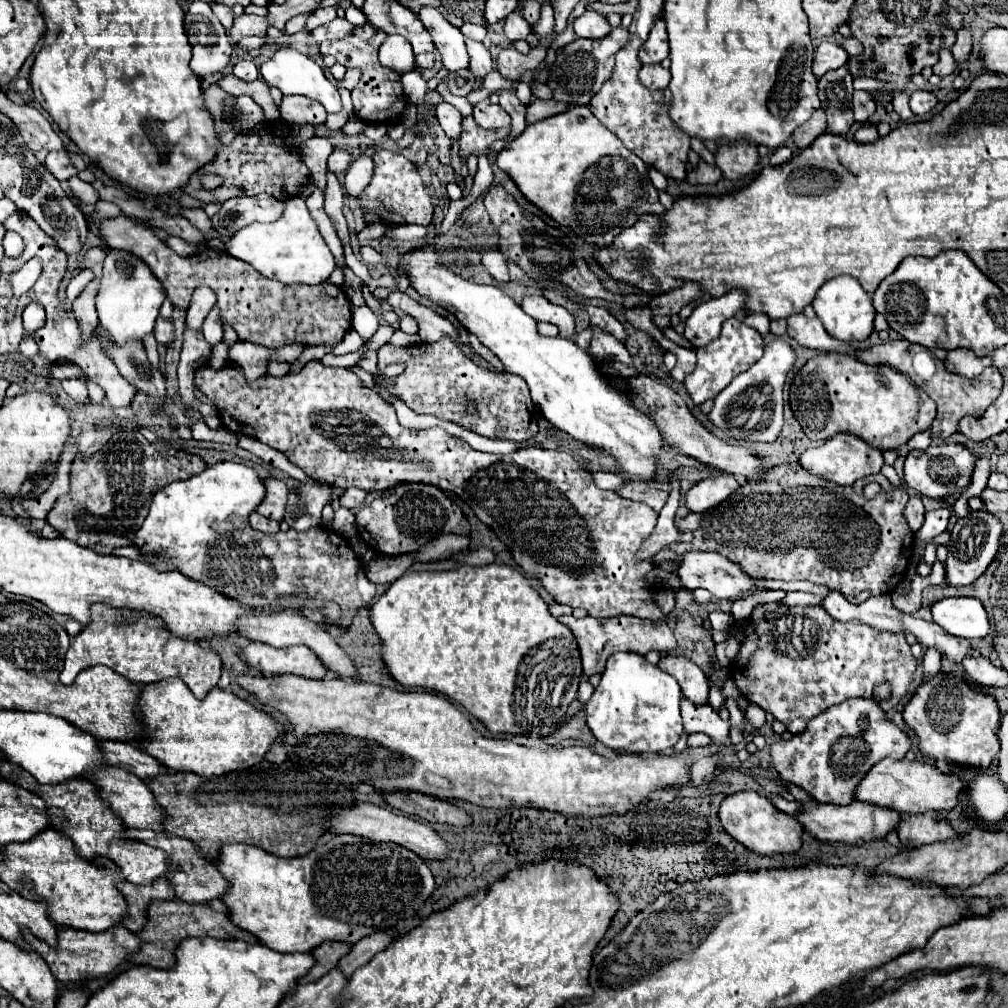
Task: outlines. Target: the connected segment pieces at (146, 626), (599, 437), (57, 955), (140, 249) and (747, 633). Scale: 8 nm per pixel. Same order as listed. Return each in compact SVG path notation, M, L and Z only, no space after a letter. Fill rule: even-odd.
M94 603L90 607L90 615L90 623L84 625L82 631L70 641L66 665L60 673L60 681L64 685L74 683L76 675L92 665L106 665L132 683L142 685L178 675L198 699L204 699L206 693L216 687L222 671L220 657L202 649L202 645L196 641L174 637L160 619L150 617L148 613L116 611L114 607L102 603ZM122 617L126 617L126 621L122 621Z
M426 243L426 245L422 245L420 249L416 249L412 253L412 257L406 259L406 269L408 269L410 285L420 295L428 297L432 303L436 303L436 305L452 311L454 315L458 315L458 321L470 333L474 333L504 363L504 369L508 373L516 373L528 383L532 401L536 403L540 413L552 425L556 425L558 429L570 433L576 441L582 441L588 447L596 447L600 451L606 451L616 461L616 473L626 473L626 475L640 477L640 479L654 479L658 475L658 455L664 451L664 443L662 443L662 435L660 435L656 423L648 415L634 409L630 405L628 395L614 389L596 371L592 357L584 349L580 349L574 341L570 341L566 337L560 337L560 335L558 337L540 335L538 327L536 327L536 321L530 315L526 315L522 311L522 307L514 303L514 299L510 299L506 293L502 293L500 287L478 285L478 283L466 281L460 275L446 269L440 263L438 255L432 251L432 243Z
M58 927L58 947L48 947L44 941L38 941L30 935L28 929L22 931L26 943L36 949L46 963L52 969L52 975L62 983L82 983L86 979L98 979L108 973L112 973L118 965L122 965L128 955L136 953L140 949L140 939L126 927L110 927L104 933L90 933L90 931L78 931L72 927Z
M120 215L118 219L112 221L104 221L102 223L102 237L106 239L106 243L112 249L118 251L126 251L136 255L138 259L142 259L152 273L156 275L156 279L162 283L166 297L172 301L174 307L178 307L182 313L188 311L190 307L190 299L196 287L206 285L216 293L216 309L220 311L220 319L222 325L230 325L236 333L240 341L250 341L256 345L264 345L264 347L282 347L286 343L300 343L300 345L336 345L344 339L344 335L350 331L352 327L352 307L350 301L346 297L346 293L342 291L342 287L332 285L330 281L324 281L320 285L282 285L280 281L274 279L266 279L264 275L260 275L254 267L250 267L248 263L234 259L232 255L228 255L226 251L200 251L198 255L190 255L190 257L180 257L176 255L170 247L166 247L166 243L162 239L158 239L154 235L154 231L150 227L144 227L124 215Z
M768 603L766 619L760 625L748 623L748 627L740 633L742 647L740 655L730 663L730 677L740 687L740 693L750 701L770 711L778 721L782 721L790 733L802 733L806 723L822 713L824 709L842 703L850 697L872 697L872 687L880 681L892 683L892 697L888 701L880 701L882 711L890 711L900 703L900 699L908 693L910 683L914 679L918 661L912 657L910 647L900 633L874 631L872 627L860 623L840 623L832 619L822 607L786 607L778 603Z

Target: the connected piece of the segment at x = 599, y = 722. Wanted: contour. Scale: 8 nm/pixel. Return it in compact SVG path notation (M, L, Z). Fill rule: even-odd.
M614 653L606 663L600 685L594 689L584 709L586 723L592 735L614 751L662 753L674 747L684 731L680 699L678 681L658 665L650 665L636 653Z

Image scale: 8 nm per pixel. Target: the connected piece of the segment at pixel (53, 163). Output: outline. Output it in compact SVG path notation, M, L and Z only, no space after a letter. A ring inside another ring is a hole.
M52 151L52 153L48 153L44 165L46 165L46 169L48 169L58 181L66 181L66 179L70 179L72 175L78 173L78 171L72 167L66 151Z

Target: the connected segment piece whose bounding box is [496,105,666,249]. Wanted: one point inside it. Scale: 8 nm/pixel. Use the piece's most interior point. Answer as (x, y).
(578, 172)

